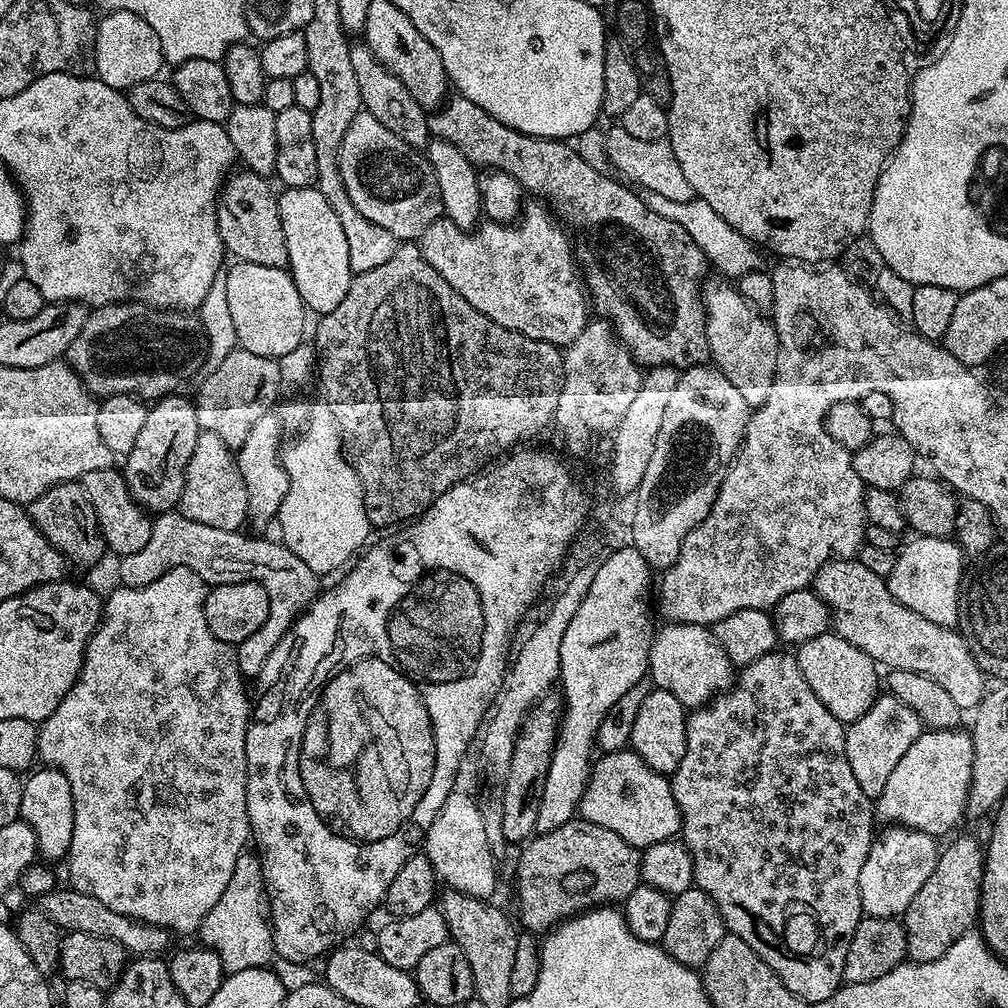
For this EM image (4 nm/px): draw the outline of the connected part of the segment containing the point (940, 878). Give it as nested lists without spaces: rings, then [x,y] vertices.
[[[953,835],[948,845],[940,848],[934,874],[926,878],[922,890],[905,910],[902,923],[906,930],[907,959],[914,964],[934,962],[962,938],[973,931],[980,915],[980,887],[984,881],[985,845],[972,836]]]

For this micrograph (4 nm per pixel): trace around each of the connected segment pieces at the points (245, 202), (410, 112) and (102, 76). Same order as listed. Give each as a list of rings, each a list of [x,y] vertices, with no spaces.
[[[247,170],[238,172],[225,181],[216,205],[216,221],[225,251],[237,261],[285,269],[288,251],[285,231],[282,230],[279,197],[265,177]]]
[[[356,42],[350,50],[350,63],[354,65],[354,74],[358,78],[358,90],[363,111],[369,112],[386,130],[394,130],[402,142],[406,142],[411,148],[427,149],[430,139],[428,131],[429,113],[418,102],[414,102],[414,94],[402,86],[402,82],[390,70],[386,70],[384,63],[368,49],[367,44]]]
[[[110,10],[104,16],[97,21],[95,30],[92,66],[97,79],[105,82],[112,89],[123,92],[133,88],[138,82],[157,79],[166,61],[158,34],[151,29],[150,24],[133,11]]]

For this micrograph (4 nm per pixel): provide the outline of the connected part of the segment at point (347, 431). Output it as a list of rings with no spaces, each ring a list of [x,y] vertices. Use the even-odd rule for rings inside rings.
[[[401,243],[394,250],[394,258],[389,258],[383,266],[355,273],[350,282],[350,290],[346,290],[346,298],[342,298],[342,302],[338,302],[334,310],[323,313],[319,320],[314,347],[318,353],[320,388],[324,391],[322,400],[331,408],[336,427],[340,429],[340,447],[344,449],[344,459],[362,482],[366,514],[373,529],[415,520],[447,488],[472,479],[476,473],[483,472],[509,450],[531,441],[528,440],[531,436],[538,435],[547,424],[553,423],[558,406],[560,381],[564,375],[561,349],[550,342],[526,338],[514,330],[506,330],[506,326],[498,326],[498,322],[474,310],[474,306],[470,306],[470,302],[466,302],[466,298],[462,298],[462,294],[458,294],[458,290],[454,290],[450,282],[446,282],[446,278],[442,278],[442,274],[438,274],[438,270],[434,270],[434,266],[424,260],[419,243]]]

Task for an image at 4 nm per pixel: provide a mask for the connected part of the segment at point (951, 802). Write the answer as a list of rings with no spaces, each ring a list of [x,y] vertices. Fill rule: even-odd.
[[[947,728],[941,732],[935,730],[921,731],[920,737],[902,754],[898,766],[890,773],[889,780],[882,794],[875,797],[874,812],[877,817],[885,820],[885,825],[913,828],[937,838],[943,837],[943,832],[951,833],[960,818],[964,818],[967,806],[968,791],[971,786],[971,767],[974,763],[974,746],[972,737],[967,731]]]

